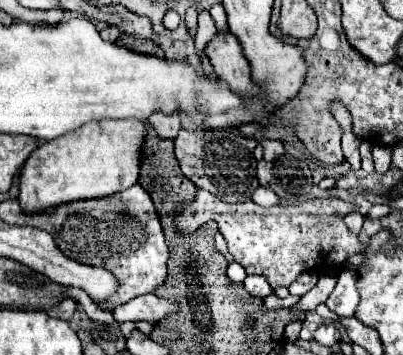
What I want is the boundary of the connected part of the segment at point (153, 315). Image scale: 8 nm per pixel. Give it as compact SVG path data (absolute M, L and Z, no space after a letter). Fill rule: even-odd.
M143 294L143 296L129 300L127 304L117 306L113 310L113 316L117 322L145 320L149 324L157 324L163 318L167 318L169 314L175 314L177 310L179 310L179 304L175 300L161 298L157 294Z

